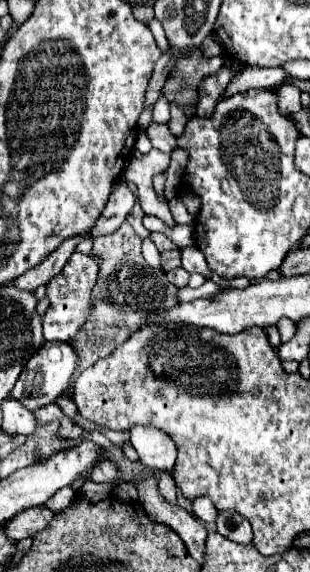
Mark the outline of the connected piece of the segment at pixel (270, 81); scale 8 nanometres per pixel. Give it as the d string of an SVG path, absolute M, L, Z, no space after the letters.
M243 68L239 80L227 86L225 96L245 92L247 88L279 88L283 82L291 80L283 68Z

